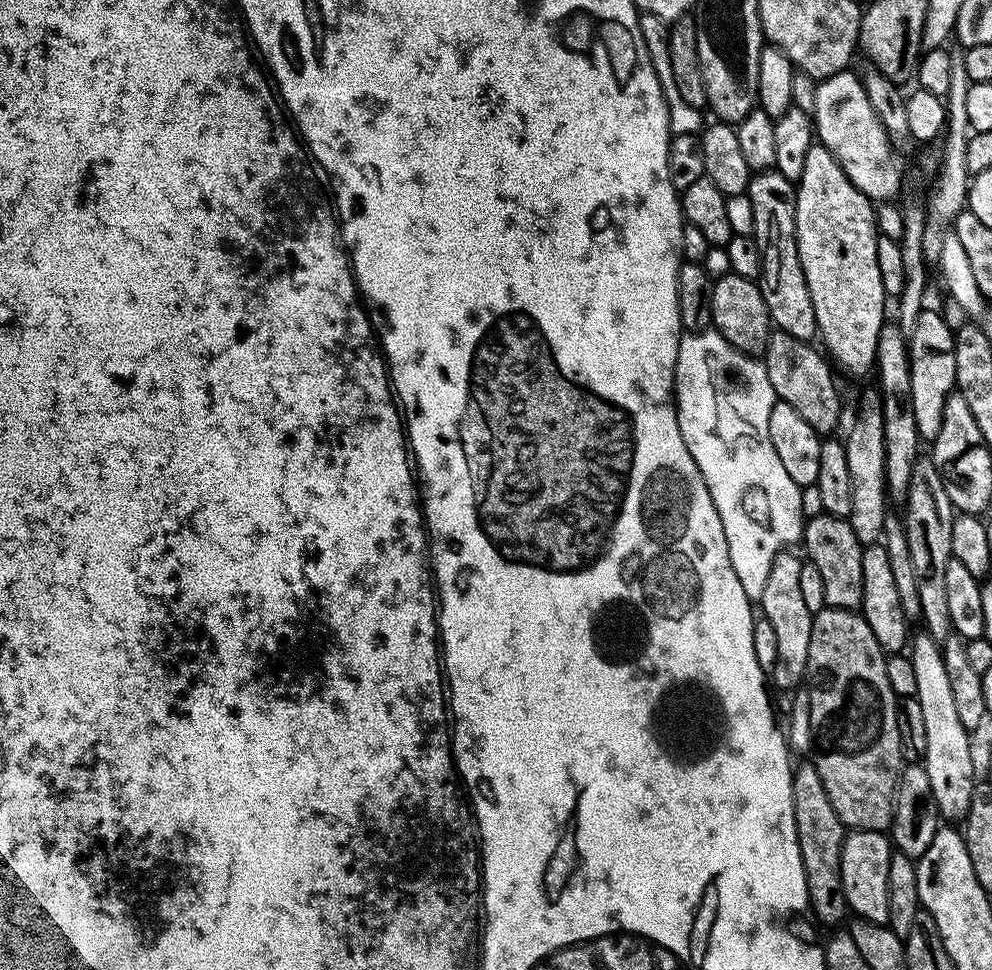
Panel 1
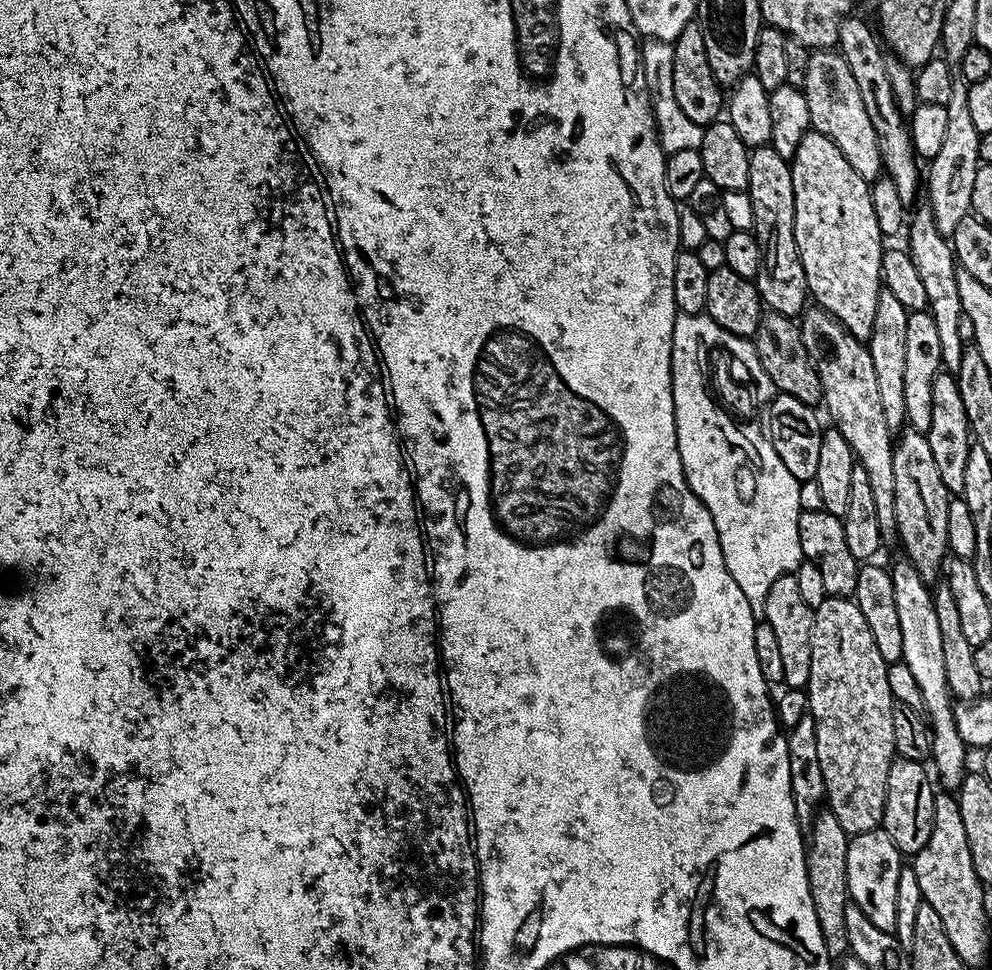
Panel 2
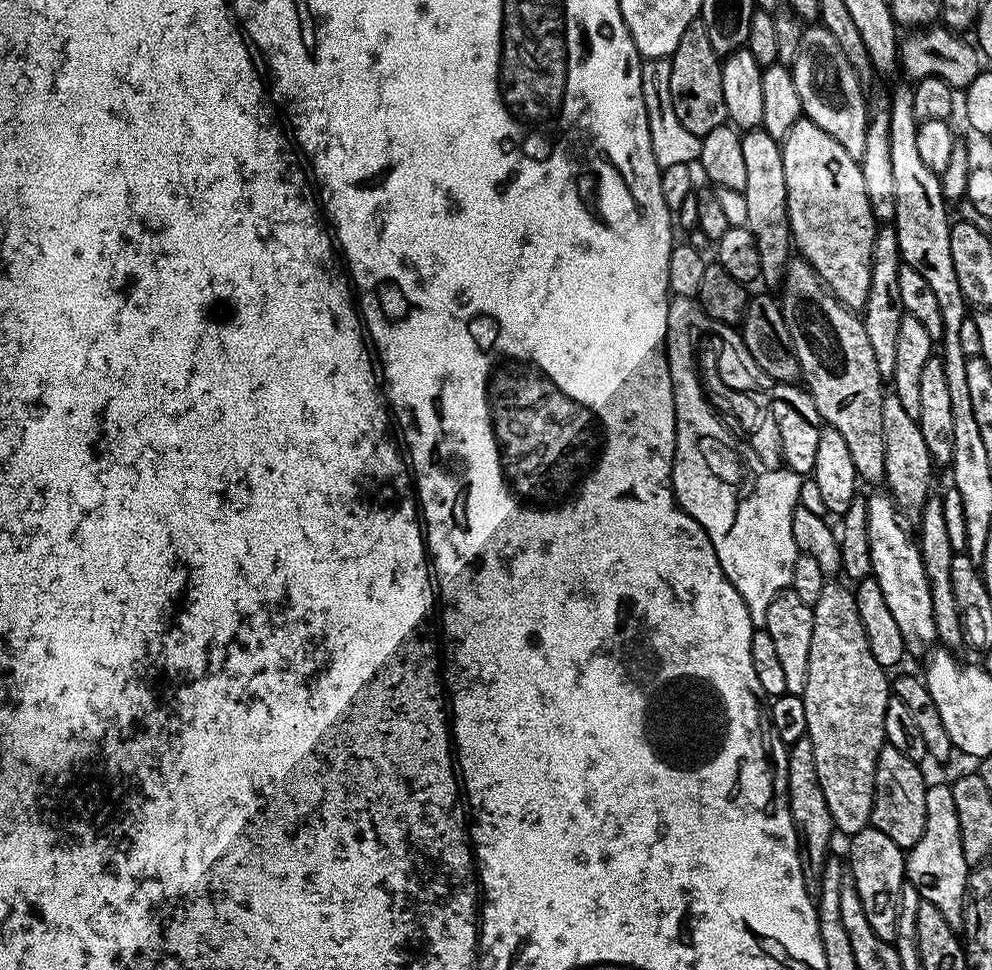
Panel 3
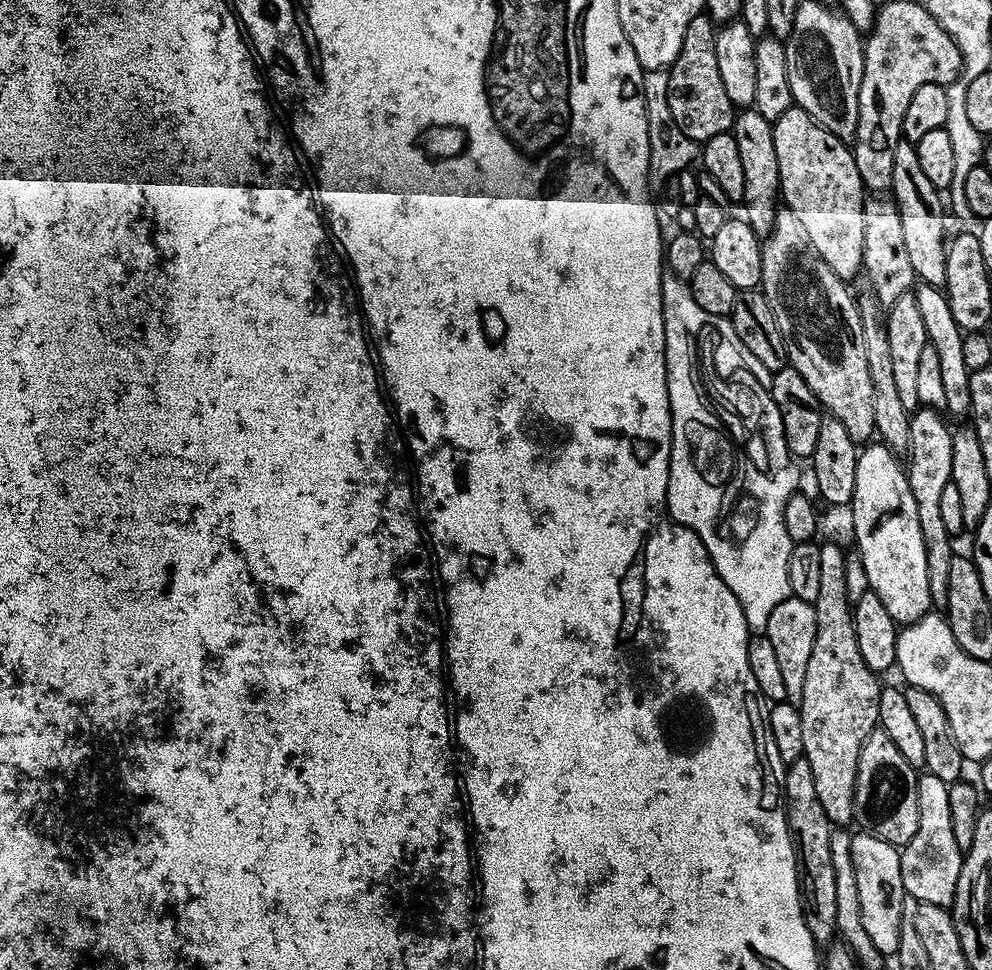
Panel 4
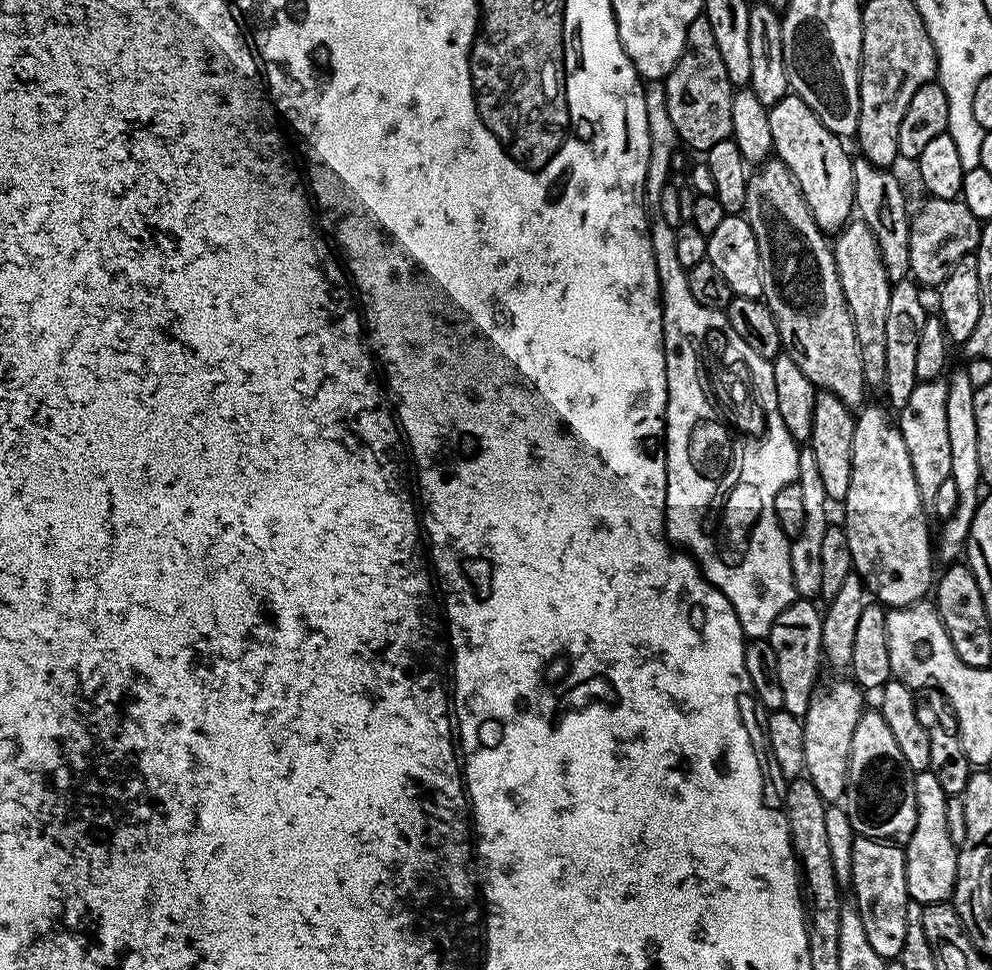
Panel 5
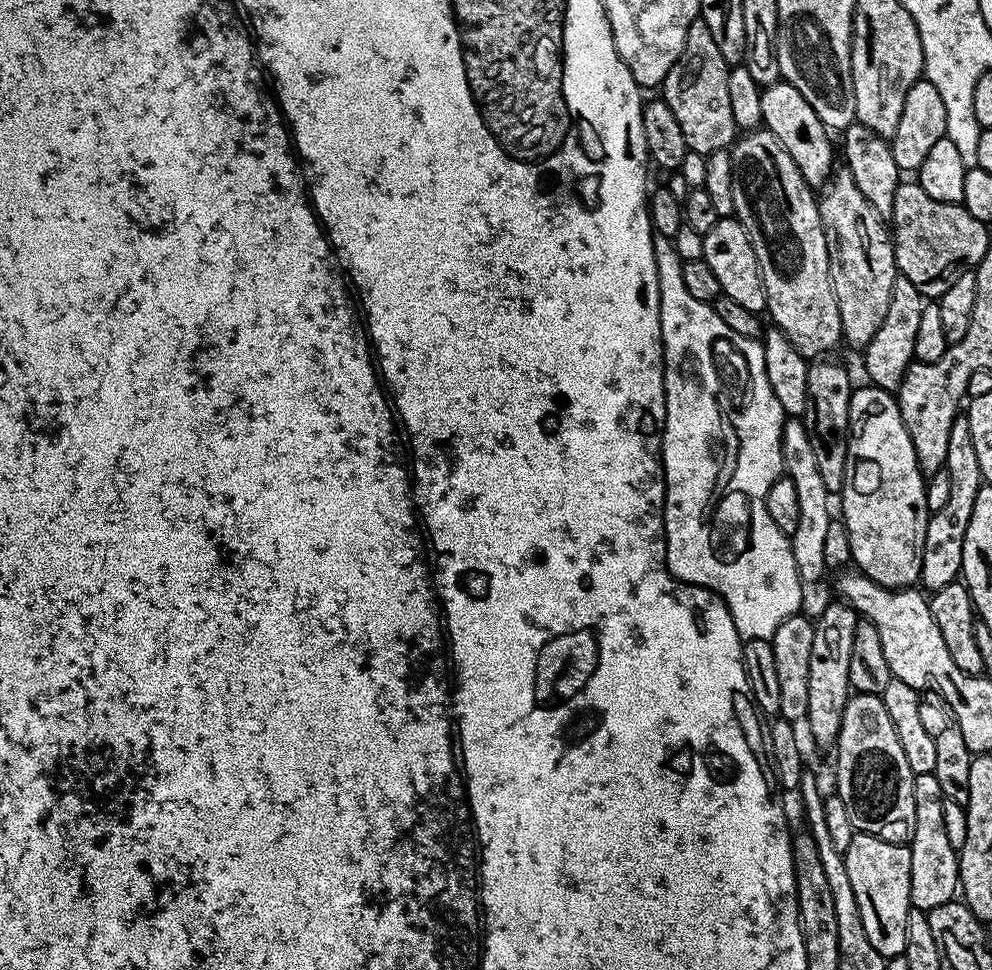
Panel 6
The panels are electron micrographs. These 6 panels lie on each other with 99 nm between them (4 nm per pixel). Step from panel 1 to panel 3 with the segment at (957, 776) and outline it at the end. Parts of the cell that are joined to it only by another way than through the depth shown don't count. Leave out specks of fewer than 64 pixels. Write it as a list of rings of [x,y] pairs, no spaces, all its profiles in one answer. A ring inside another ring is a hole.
[[[869,495],[867,502],[872,575],[876,577],[878,586],[882,586],[882,595],[886,597],[886,606],[890,609],[898,630],[902,630],[905,653],[909,657],[927,657],[937,639],[934,606],[930,606],[930,586],[926,570],[922,566],[919,543],[914,539],[913,533],[912,536],[908,533],[902,513],[890,495]]]

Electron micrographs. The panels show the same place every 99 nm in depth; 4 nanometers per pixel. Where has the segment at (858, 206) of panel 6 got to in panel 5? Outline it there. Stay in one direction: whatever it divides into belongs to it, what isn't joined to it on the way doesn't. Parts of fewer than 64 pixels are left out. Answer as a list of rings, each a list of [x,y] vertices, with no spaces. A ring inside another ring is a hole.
[[[859,218],[849,219],[848,223],[835,233],[832,257],[836,259],[838,278],[842,282],[842,294],[854,322],[854,334],[858,338],[858,354],[862,354],[862,374],[865,385],[883,385],[886,378],[886,314],[890,307],[890,294],[893,281],[886,274],[878,242]]]

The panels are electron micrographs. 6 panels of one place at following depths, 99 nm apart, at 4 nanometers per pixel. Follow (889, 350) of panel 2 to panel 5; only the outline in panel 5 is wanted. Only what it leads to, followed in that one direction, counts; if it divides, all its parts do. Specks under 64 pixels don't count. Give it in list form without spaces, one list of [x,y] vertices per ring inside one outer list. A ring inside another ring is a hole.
[[[856,158],[852,161],[852,177],[856,183],[854,186],[855,211],[858,213],[859,219],[864,220],[866,226],[870,226],[870,230],[878,242],[878,250],[882,254],[886,274],[889,280],[893,282],[905,279],[909,275],[908,267],[910,266],[910,226],[908,225],[910,207],[908,208],[908,200],[904,197],[904,188],[900,185],[900,180],[894,173],[895,171],[874,166],[869,160],[863,158]]]

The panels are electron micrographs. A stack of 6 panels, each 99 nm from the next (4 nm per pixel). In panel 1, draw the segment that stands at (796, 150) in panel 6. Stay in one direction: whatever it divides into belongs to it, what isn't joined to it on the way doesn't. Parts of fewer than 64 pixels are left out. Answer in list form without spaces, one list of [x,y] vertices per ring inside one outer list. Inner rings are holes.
[[[819,142],[813,143],[812,149],[806,154],[802,178],[796,184],[796,245],[802,270],[806,274],[806,286],[810,290],[810,302],[814,302],[819,339],[824,339],[823,347],[827,355],[833,361],[836,359],[852,376],[864,376],[873,371],[878,334],[886,323],[886,297],[882,274],[878,274],[877,235],[873,201],[859,192],[854,182],[850,182],[830,150],[826,150]]]

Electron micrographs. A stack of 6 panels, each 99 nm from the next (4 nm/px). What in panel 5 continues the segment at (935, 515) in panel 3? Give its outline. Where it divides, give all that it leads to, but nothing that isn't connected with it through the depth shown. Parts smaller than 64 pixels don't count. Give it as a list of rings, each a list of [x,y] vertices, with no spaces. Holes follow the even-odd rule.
[[[943,379],[921,380],[914,386],[906,406],[898,410],[898,427],[902,434],[902,442],[906,442],[910,466],[914,466],[914,482],[918,482],[920,500],[928,510],[934,506],[934,494],[938,494],[940,487],[952,479],[950,433],[946,422],[947,389],[947,383]]]

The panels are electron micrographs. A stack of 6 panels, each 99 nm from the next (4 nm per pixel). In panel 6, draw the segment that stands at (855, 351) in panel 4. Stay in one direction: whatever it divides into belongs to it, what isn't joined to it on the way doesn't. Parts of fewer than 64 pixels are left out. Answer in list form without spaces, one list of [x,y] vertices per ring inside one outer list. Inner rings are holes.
[[[767,130],[745,131],[731,145],[730,151],[732,154],[732,177],[734,178],[734,216],[735,219],[739,220],[742,227],[744,227],[746,234],[750,238],[750,242],[754,246],[754,254],[758,258],[758,266],[760,267],[760,277],[766,290],[766,302],[768,303],[766,309],[767,315],[772,315],[771,323],[779,328],[782,334],[786,334],[790,346],[794,346],[794,350],[798,350],[798,354],[802,354],[805,360],[812,362],[817,358],[827,357],[829,354],[835,353],[832,351],[836,347],[841,347],[844,334],[842,330],[842,314],[838,314],[838,298],[834,298],[834,286],[830,278],[826,234],[822,230],[822,218],[820,217],[820,205],[817,193],[804,181],[802,174],[798,170],[798,166],[794,166],[794,158],[790,158],[790,154],[786,154],[782,142],[778,142],[778,138],[772,132]]]

